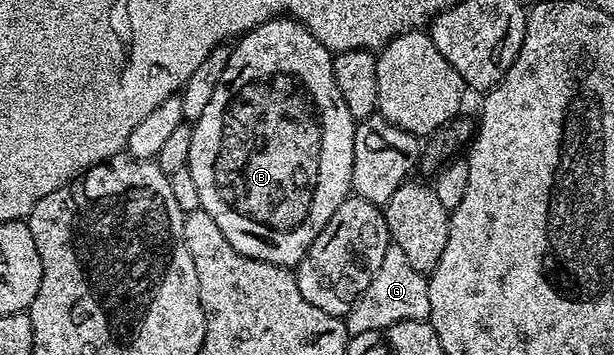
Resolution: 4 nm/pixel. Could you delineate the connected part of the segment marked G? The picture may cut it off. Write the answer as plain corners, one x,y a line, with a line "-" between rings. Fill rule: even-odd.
390,247
384,254
384,262
380,270
376,270
376,278
368,282
368,290
354,303
354,309
344,318
346,331
350,336
382,332
391,328
396,322
405,320
429,320
430,307
428,306
428,280
425,275
412,270
404,250

